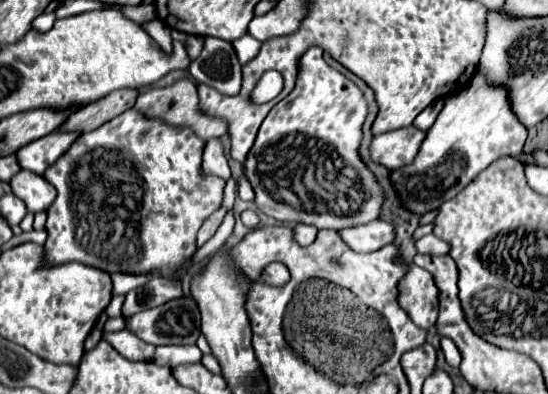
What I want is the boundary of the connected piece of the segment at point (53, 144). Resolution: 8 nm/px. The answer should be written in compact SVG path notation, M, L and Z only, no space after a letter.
M61 131L45 135L17 151L17 159L21 161L23 169L43 175L45 169L53 165L65 153L65 149L69 149L79 137L81 133L61 133Z

